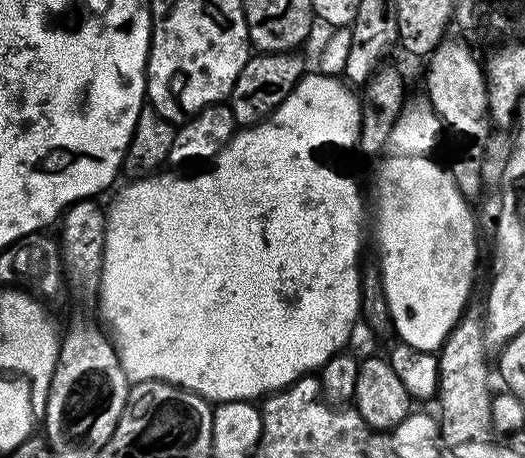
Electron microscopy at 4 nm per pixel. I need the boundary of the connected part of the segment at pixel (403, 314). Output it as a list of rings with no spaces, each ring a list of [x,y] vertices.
[[[422,102],[423,104],[415,104],[404,107],[403,112],[397,118],[397,126],[393,126],[393,134],[391,135],[391,142],[386,149],[385,155],[382,157],[383,165],[379,168],[379,177],[375,180],[375,196],[373,196],[373,203],[379,209],[379,240],[381,242],[381,255],[383,255],[382,272],[385,274],[385,284],[383,286],[383,293],[387,295],[387,309],[391,311],[391,323],[394,331],[399,332],[398,339],[409,347],[416,348],[417,351],[434,353],[443,347],[447,340],[447,336],[455,328],[455,325],[464,318],[468,311],[467,299],[471,296],[471,287],[475,282],[471,279],[471,275],[479,268],[479,232],[475,229],[475,216],[471,213],[471,208],[467,205],[468,197],[465,195],[460,181],[457,176],[454,176],[445,165],[439,160],[434,160],[431,155],[435,152],[435,147],[439,144],[439,139],[445,133],[445,125],[440,120],[439,115],[431,109],[430,103]]]

